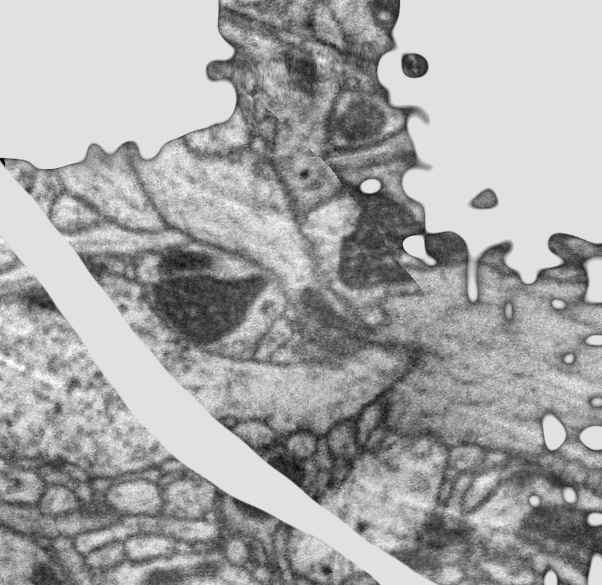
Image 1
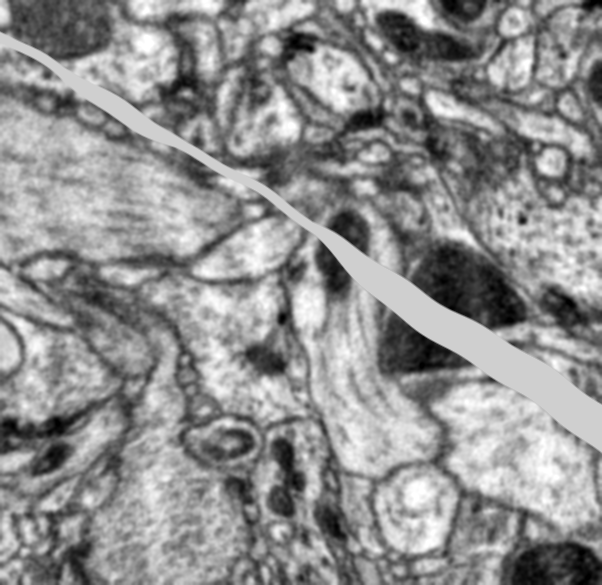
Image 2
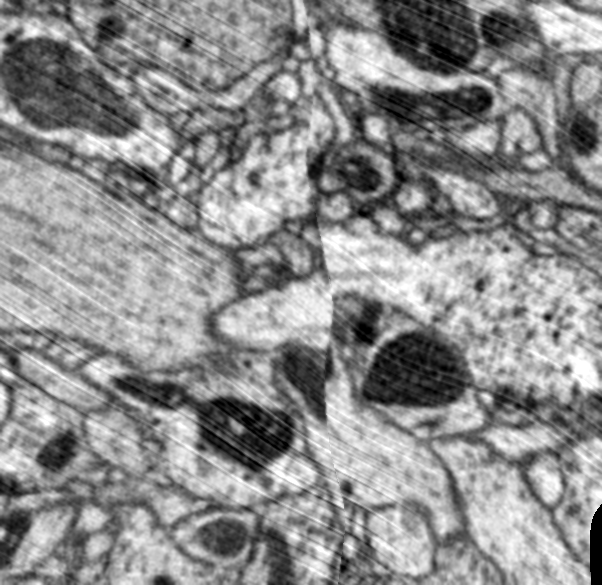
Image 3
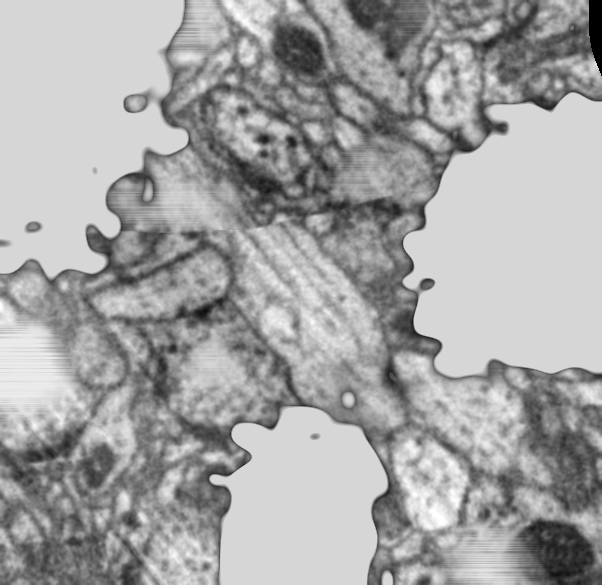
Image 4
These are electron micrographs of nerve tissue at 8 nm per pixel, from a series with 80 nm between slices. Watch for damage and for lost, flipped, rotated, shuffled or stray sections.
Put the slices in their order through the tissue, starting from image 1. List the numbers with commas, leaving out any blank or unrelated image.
1, 3, 2, 4

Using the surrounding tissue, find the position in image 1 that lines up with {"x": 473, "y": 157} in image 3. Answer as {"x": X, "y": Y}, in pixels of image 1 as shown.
{"x": 143, "y": 534}

